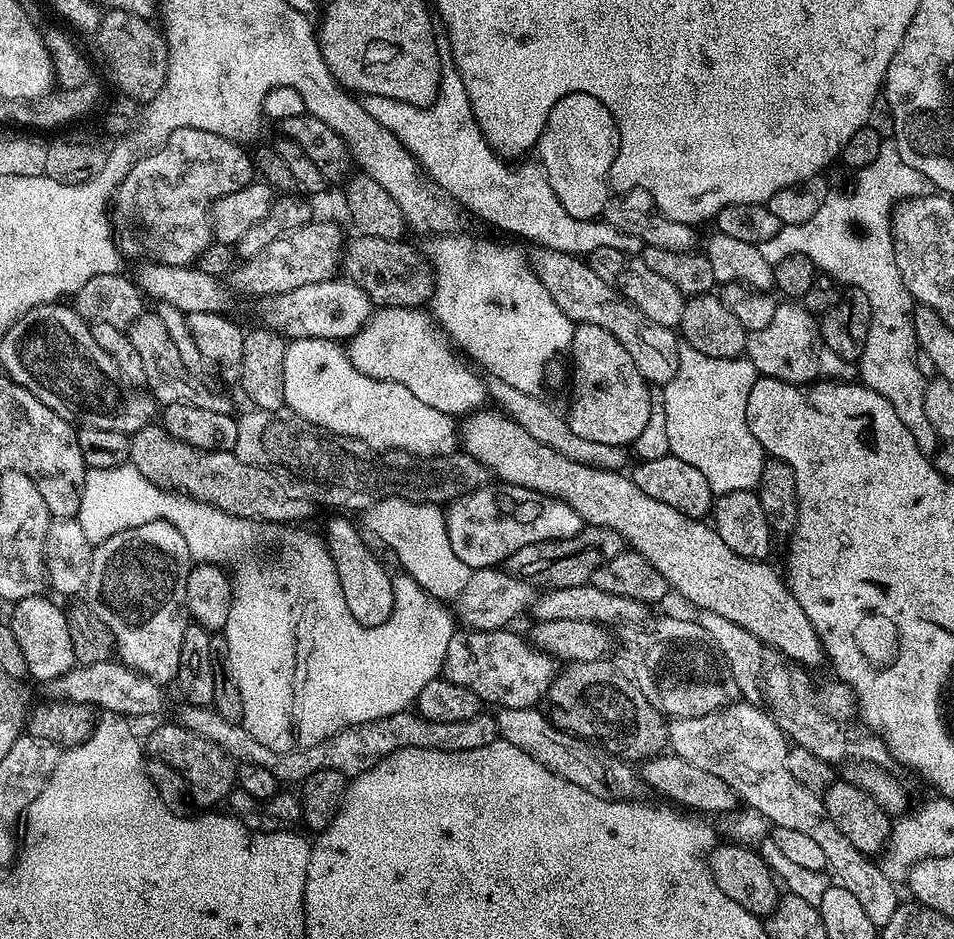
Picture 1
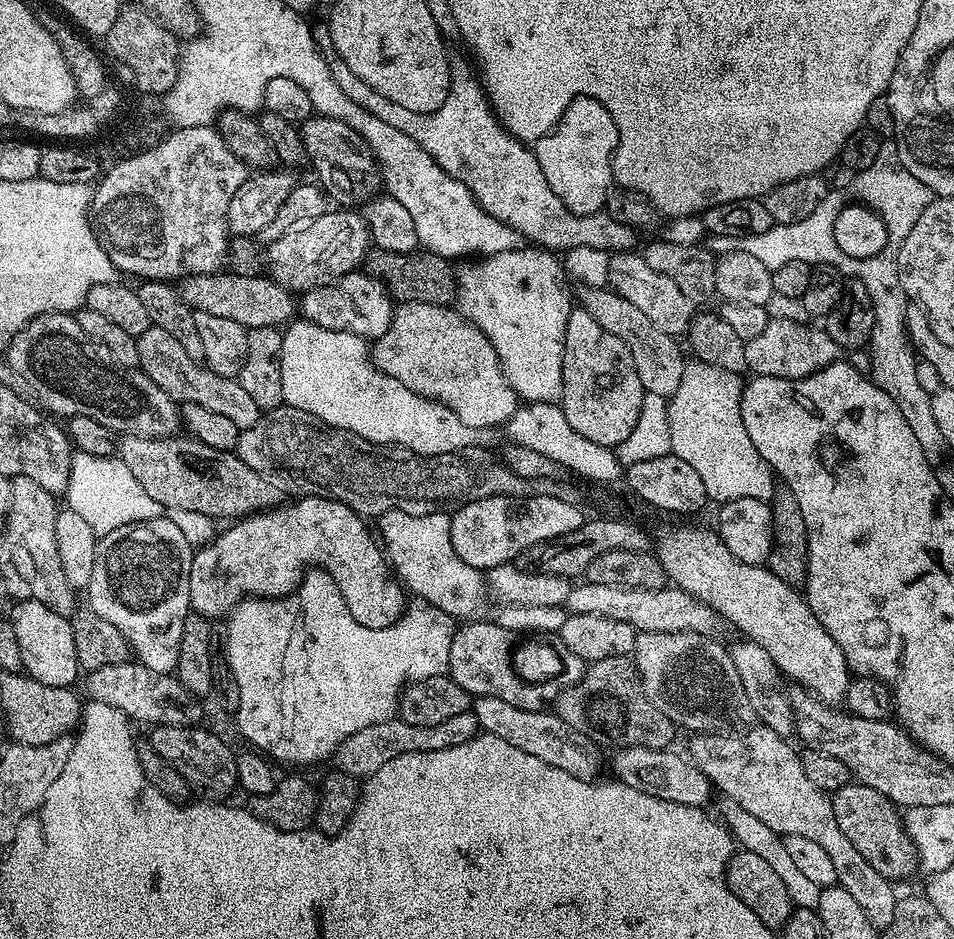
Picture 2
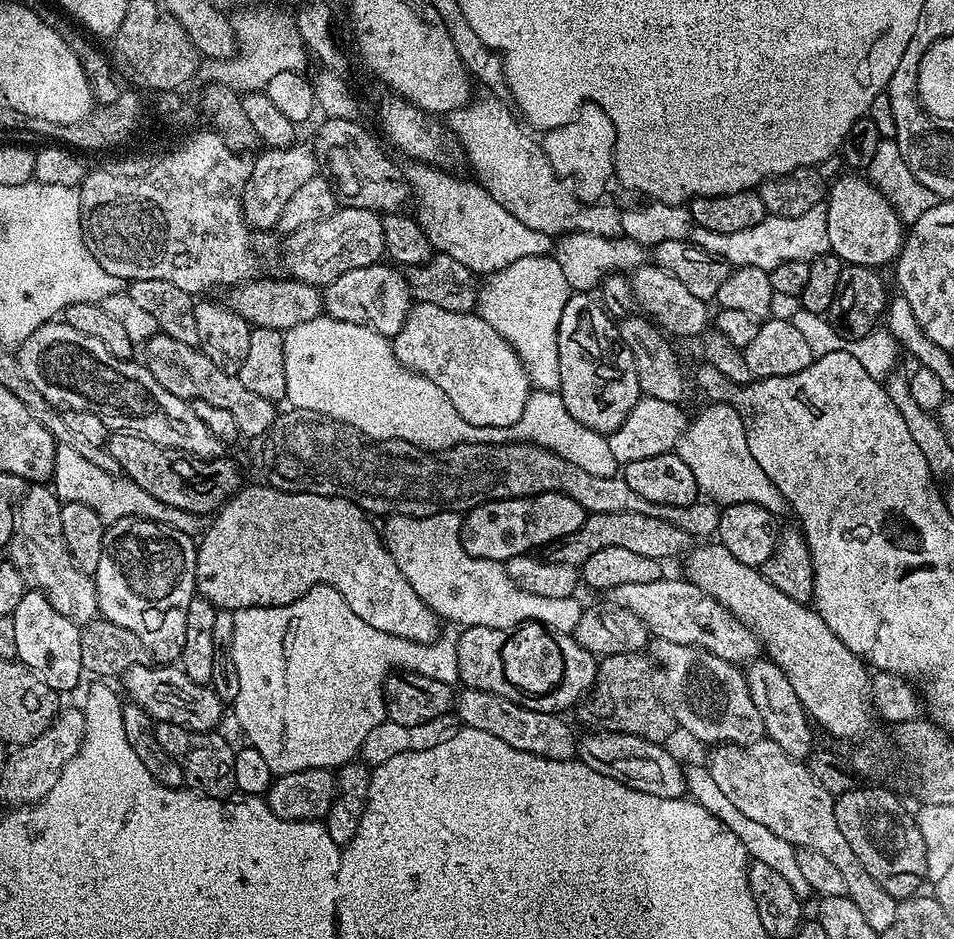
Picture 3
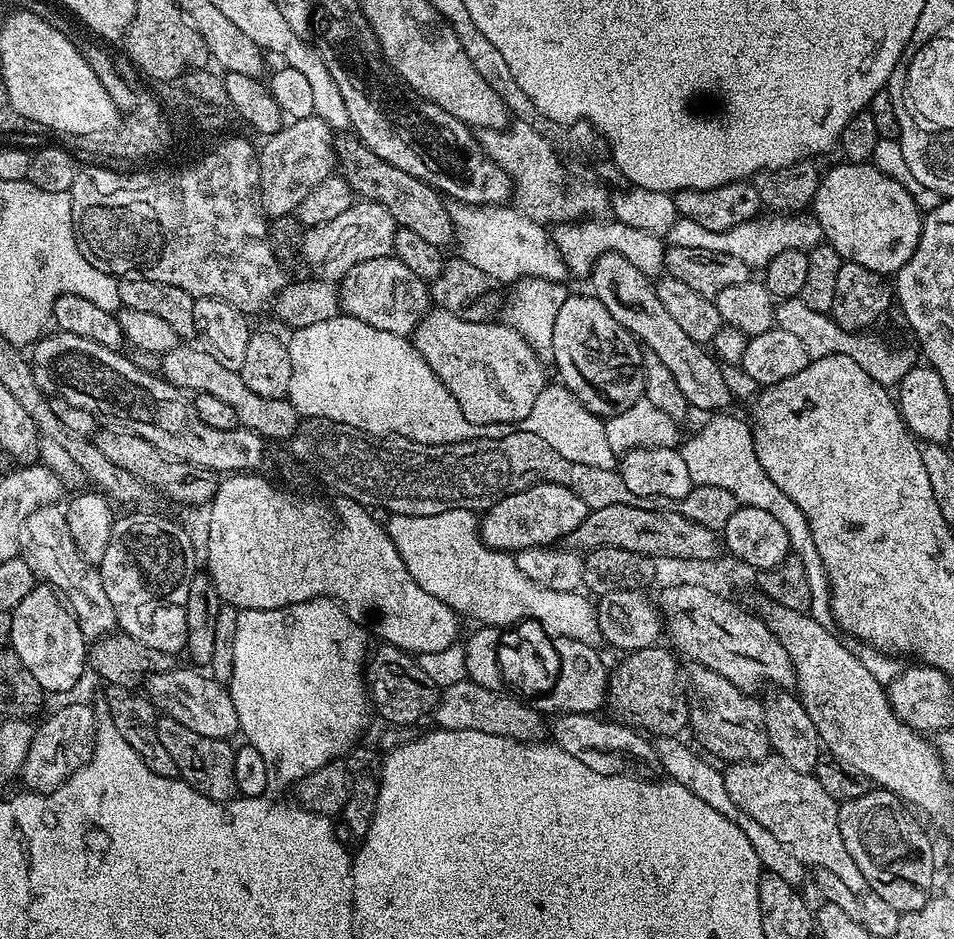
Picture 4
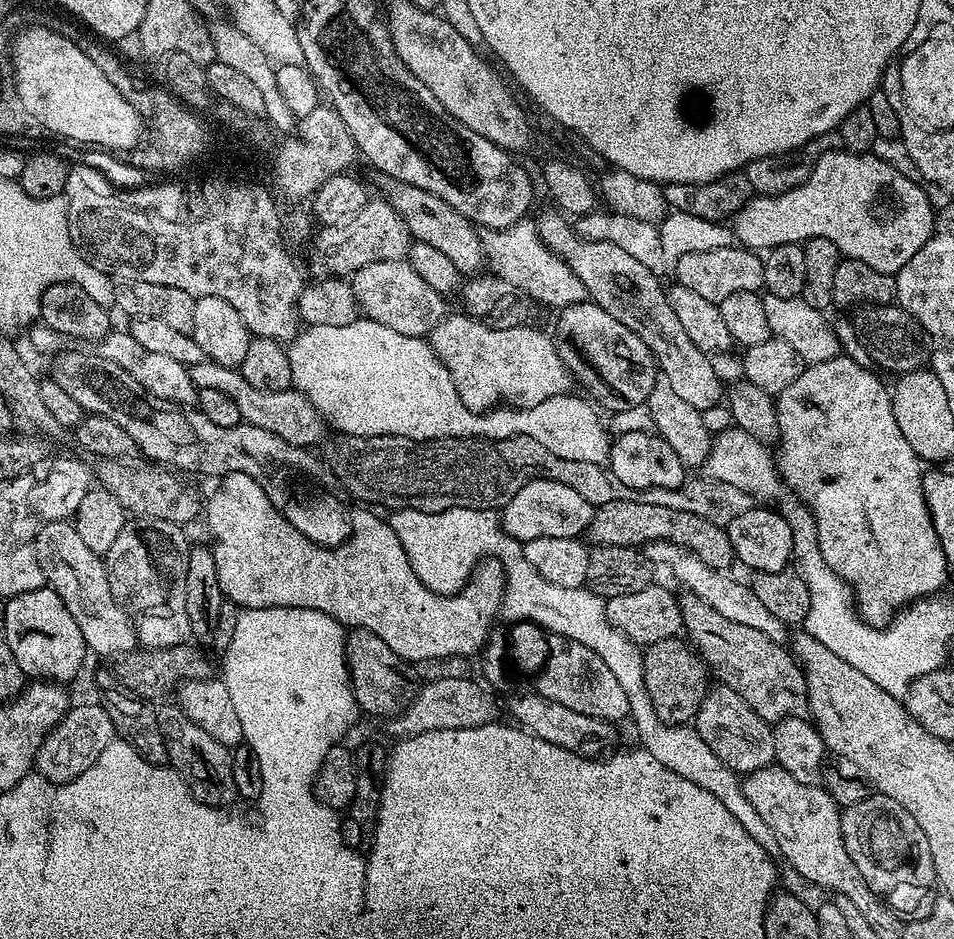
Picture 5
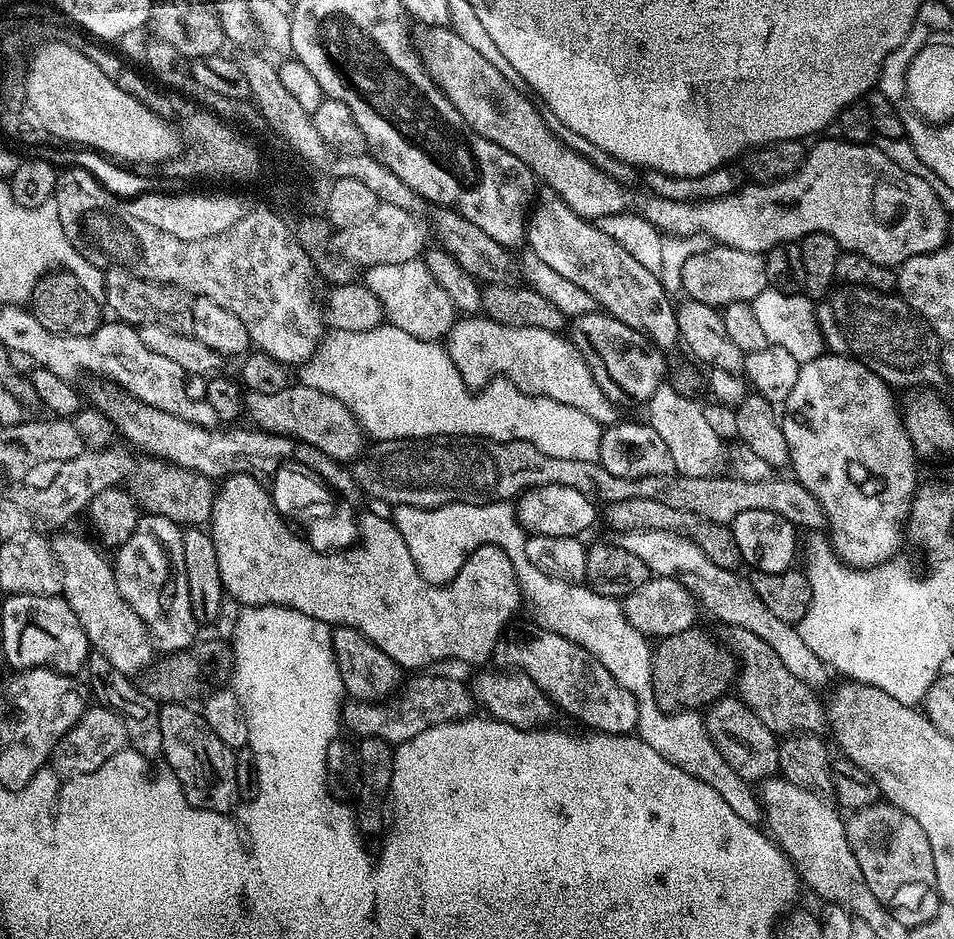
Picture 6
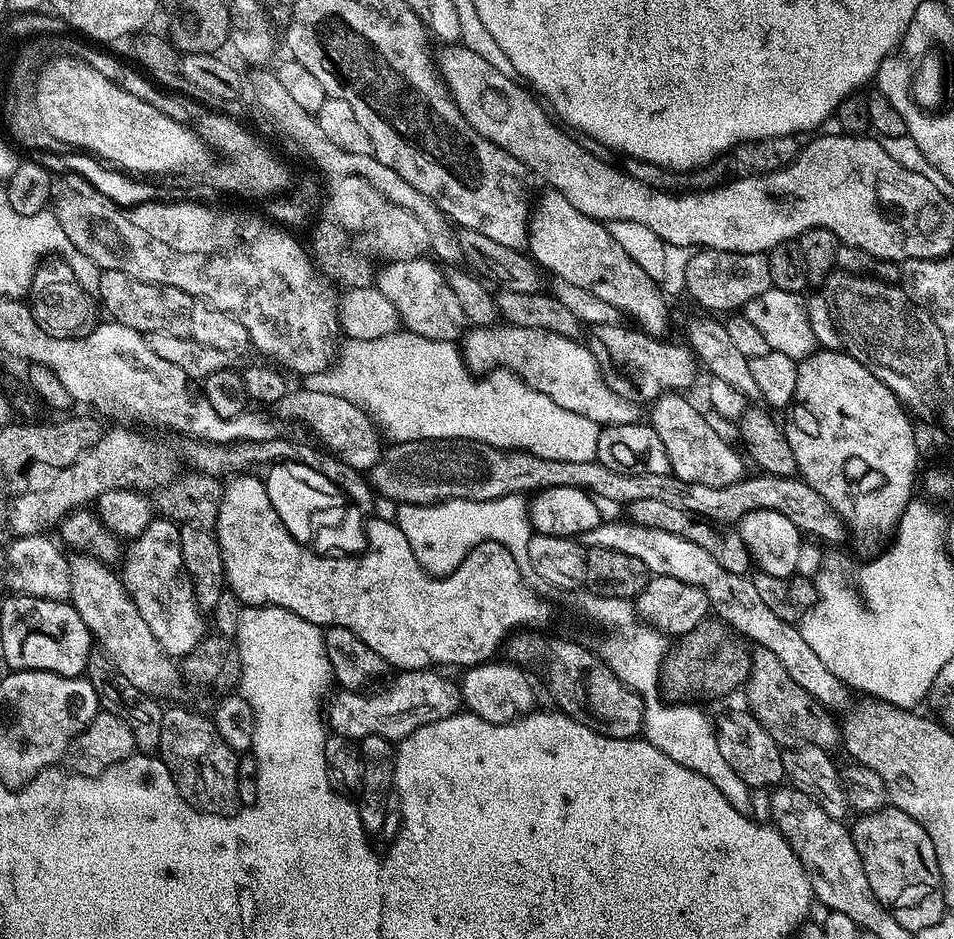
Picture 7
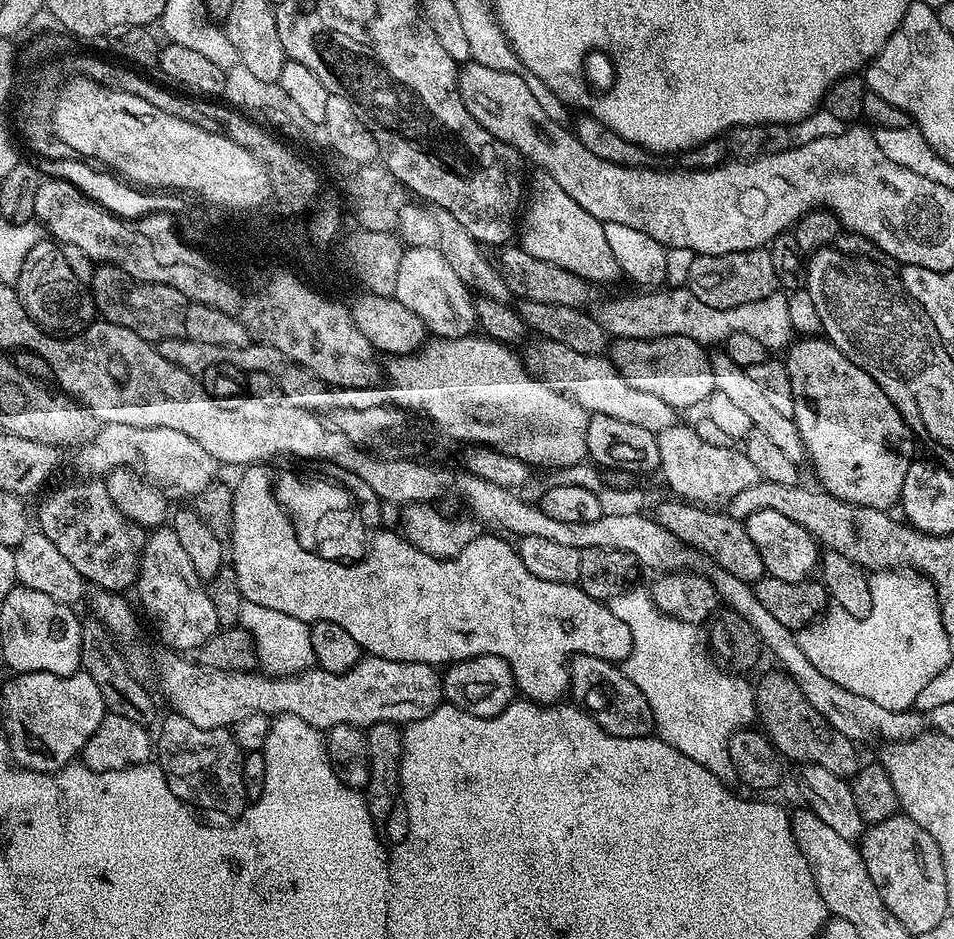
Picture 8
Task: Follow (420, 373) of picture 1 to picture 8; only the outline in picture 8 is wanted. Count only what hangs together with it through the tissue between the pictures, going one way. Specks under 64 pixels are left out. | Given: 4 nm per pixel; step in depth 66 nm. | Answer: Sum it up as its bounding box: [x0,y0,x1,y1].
[522,338,678,434]

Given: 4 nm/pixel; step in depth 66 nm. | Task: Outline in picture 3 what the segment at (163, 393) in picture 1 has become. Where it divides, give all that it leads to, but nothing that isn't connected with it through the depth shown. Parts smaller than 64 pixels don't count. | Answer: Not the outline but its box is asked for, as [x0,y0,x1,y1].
[142,331,278,438]

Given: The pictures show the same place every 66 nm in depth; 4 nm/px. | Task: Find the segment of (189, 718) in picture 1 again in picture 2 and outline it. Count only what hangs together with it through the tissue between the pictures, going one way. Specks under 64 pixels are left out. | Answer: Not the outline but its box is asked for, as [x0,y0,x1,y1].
[334,711,478,778]

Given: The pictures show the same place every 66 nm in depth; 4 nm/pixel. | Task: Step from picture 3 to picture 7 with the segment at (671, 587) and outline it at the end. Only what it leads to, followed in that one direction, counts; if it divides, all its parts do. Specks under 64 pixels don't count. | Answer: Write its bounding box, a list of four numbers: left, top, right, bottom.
[746,648,842,750]

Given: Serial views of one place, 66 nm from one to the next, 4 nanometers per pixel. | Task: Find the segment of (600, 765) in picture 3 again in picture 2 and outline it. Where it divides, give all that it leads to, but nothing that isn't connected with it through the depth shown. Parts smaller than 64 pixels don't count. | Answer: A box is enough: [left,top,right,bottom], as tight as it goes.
[610,746,714,808]

